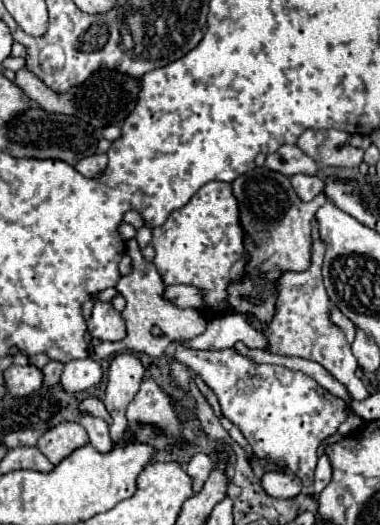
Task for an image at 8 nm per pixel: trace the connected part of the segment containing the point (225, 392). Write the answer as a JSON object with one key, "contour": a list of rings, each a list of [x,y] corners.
{"contour":[[[177,342],[175,358],[199,374],[217,394],[223,416],[241,430],[257,458],[295,474],[303,486],[313,484],[319,444],[333,436],[349,414],[349,406],[341,398],[321,388],[303,372],[285,366],[257,364],[235,348],[215,352],[191,350]]]}

